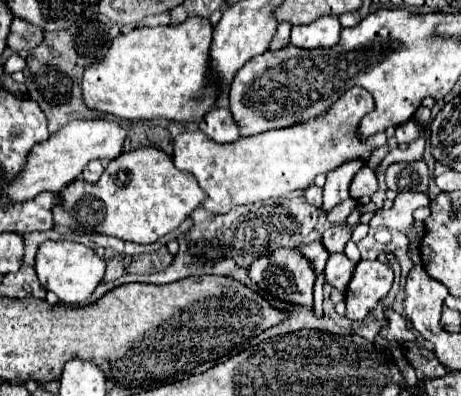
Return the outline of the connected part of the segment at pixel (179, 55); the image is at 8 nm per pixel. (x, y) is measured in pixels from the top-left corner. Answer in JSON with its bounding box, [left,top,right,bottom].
[84,19,216,121]

